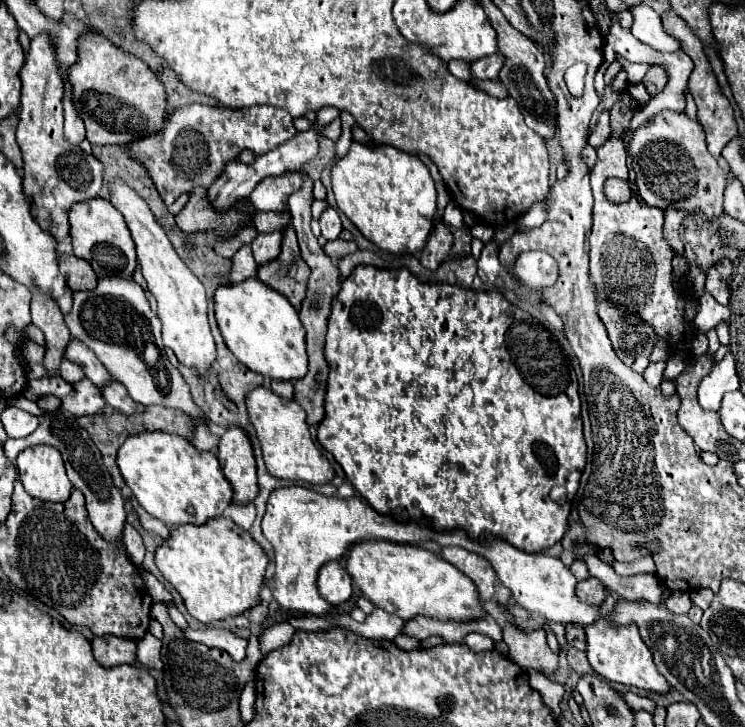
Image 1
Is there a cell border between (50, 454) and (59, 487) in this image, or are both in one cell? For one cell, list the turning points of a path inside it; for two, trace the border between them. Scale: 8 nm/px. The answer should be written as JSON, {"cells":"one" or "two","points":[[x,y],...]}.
{"cells":"one","points":[[60,470]]}

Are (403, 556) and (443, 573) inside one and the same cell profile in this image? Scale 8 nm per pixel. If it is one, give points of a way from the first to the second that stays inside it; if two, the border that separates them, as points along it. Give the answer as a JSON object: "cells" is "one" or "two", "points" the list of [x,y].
{"cells":"one","points":[[422,566]]}

